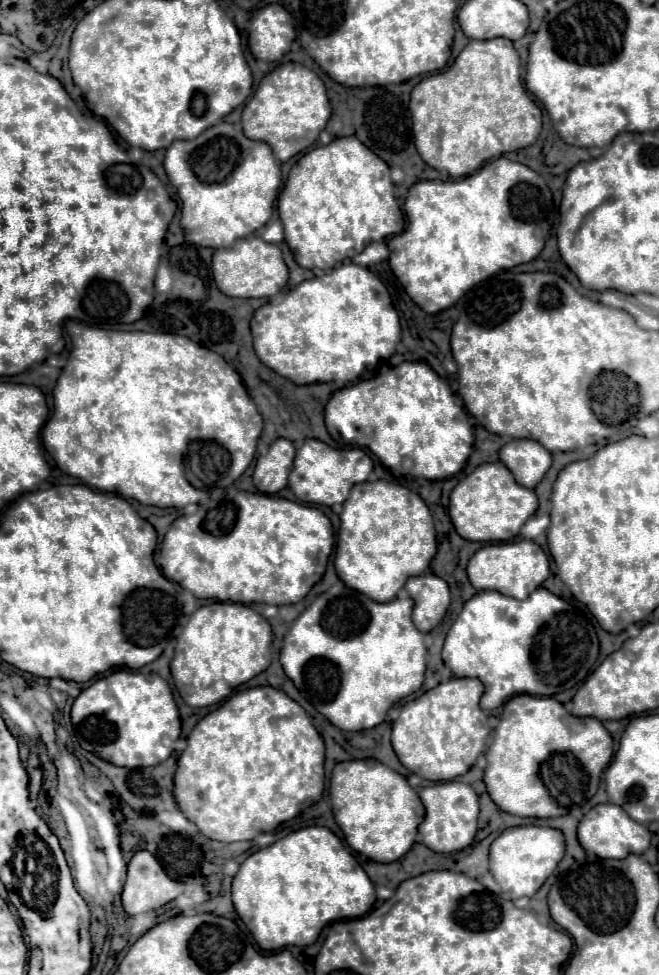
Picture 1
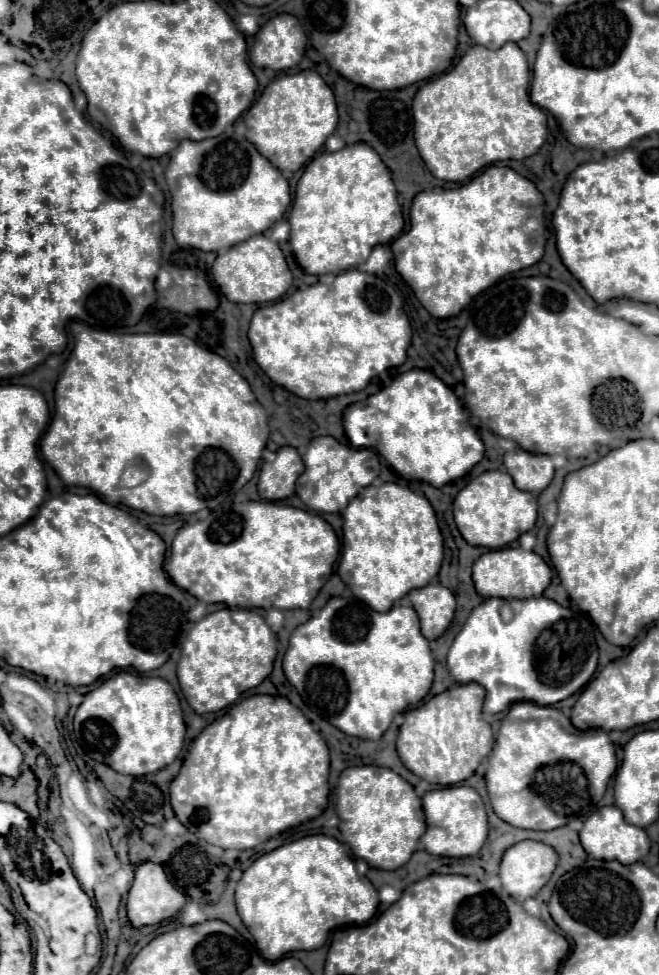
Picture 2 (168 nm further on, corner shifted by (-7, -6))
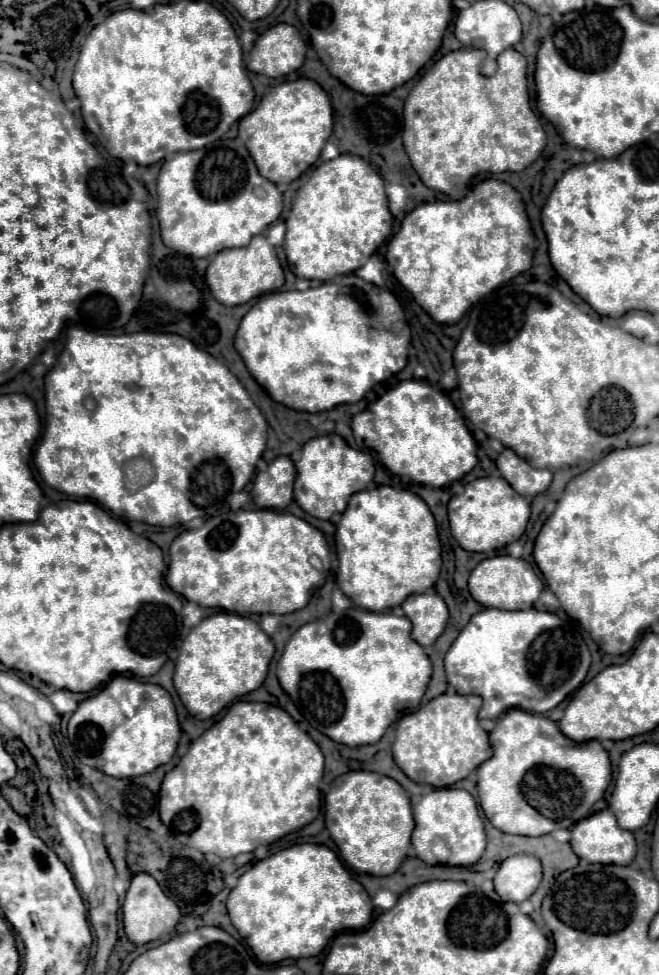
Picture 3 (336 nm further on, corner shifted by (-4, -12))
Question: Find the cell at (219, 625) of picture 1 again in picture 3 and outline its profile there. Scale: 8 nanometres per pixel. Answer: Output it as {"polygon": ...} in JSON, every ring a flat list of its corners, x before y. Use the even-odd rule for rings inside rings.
{"polygon":[[229,612,213,614,201,620,183,640,173,676,175,690,189,714,199,720,211,718,235,698,245,696,263,684,273,652,275,646,271,638,255,620]]}

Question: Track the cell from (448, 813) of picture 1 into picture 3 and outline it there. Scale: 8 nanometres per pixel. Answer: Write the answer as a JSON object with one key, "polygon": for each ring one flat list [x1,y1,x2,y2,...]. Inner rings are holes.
{"polygon":[[441,788,425,794,415,806,413,806,413,816,415,816,415,832,411,836,413,848,417,856,427,862,427,864,447,864,447,866,473,866,481,854,485,852,485,830,483,830,483,820,477,810,477,802,467,790,457,790,457,788],[435,840,443,840,449,848,447,860,439,860,433,854,433,844]]}

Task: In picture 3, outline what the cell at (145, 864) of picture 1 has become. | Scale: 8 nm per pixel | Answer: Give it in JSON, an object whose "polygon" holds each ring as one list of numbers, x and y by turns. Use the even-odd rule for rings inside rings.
{"polygon":[[145,872,133,876,121,910,123,910,125,934,135,944,145,944,145,942,161,938,165,932,171,932,181,918,179,906,171,898,167,898,165,892,161,890,161,886,157,884,157,880,151,874,145,874]]}

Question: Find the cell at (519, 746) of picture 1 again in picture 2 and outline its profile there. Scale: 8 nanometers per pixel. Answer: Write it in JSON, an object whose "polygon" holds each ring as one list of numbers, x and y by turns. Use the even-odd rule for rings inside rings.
{"polygon":[[516,702,502,718,502,726,496,736,496,746,488,758,488,770,484,778,490,804,500,820,516,828,554,830,568,824,570,818,586,818,602,800,608,780,612,778,616,768,618,760,608,732,600,728,580,732,556,708,538,706,532,702]]}

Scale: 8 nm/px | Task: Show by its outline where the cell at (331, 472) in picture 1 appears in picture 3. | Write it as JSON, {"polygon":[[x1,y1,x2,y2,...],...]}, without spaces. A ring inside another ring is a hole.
{"polygon":[[317,436,309,440,303,450,301,458,297,460,297,478,295,478,295,502,311,516,329,520,333,514,341,514,349,498,355,492,365,490,375,476,375,464,369,452,353,450,341,436]]}

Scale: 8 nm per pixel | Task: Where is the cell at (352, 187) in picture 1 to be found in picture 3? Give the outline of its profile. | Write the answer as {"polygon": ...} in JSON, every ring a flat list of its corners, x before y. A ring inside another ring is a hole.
{"polygon":[[341,154,335,160,323,162,309,172,309,180,297,190,297,196,287,218,285,254,291,270,297,278,307,280,333,280,341,274,351,274,361,268,367,258,392,236,393,216,385,194,383,178,373,170,369,162,355,154]]}

